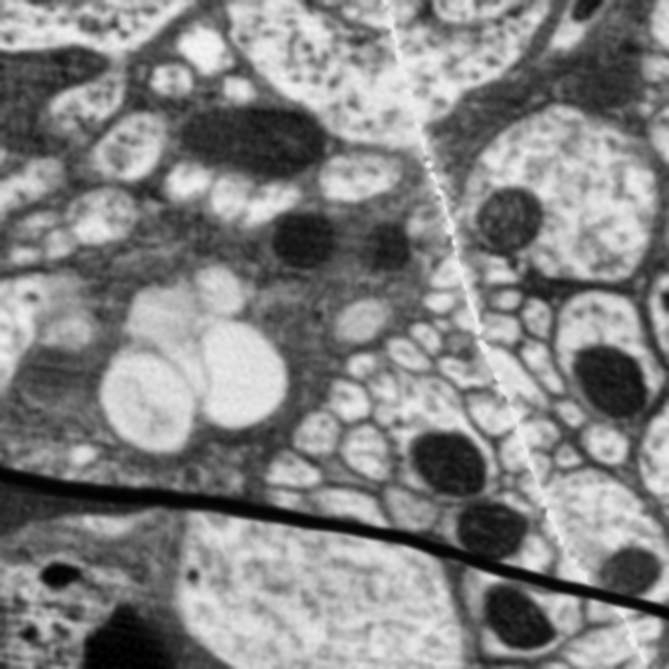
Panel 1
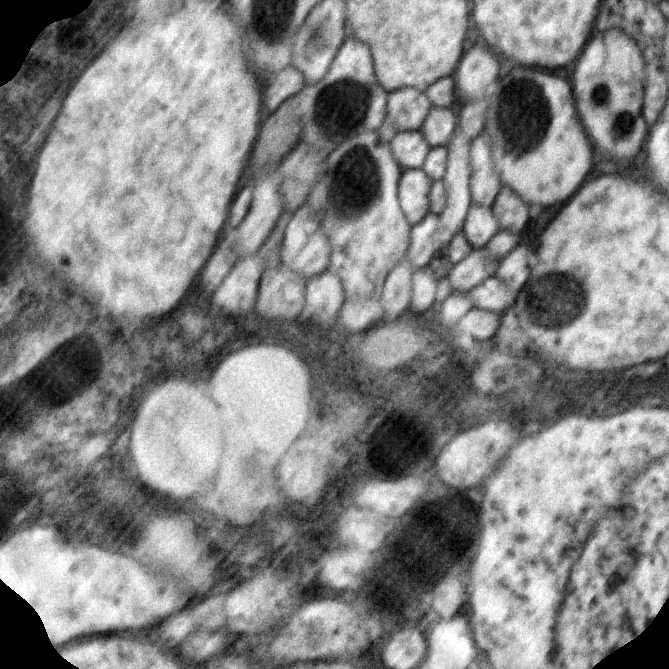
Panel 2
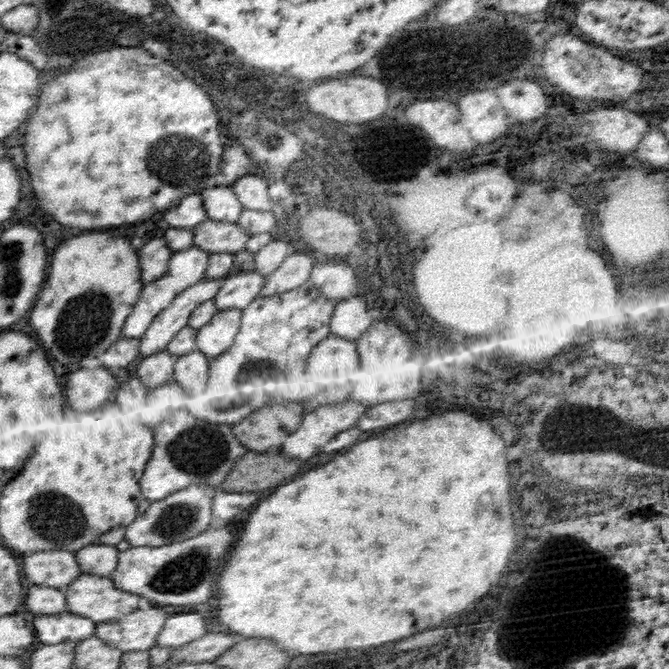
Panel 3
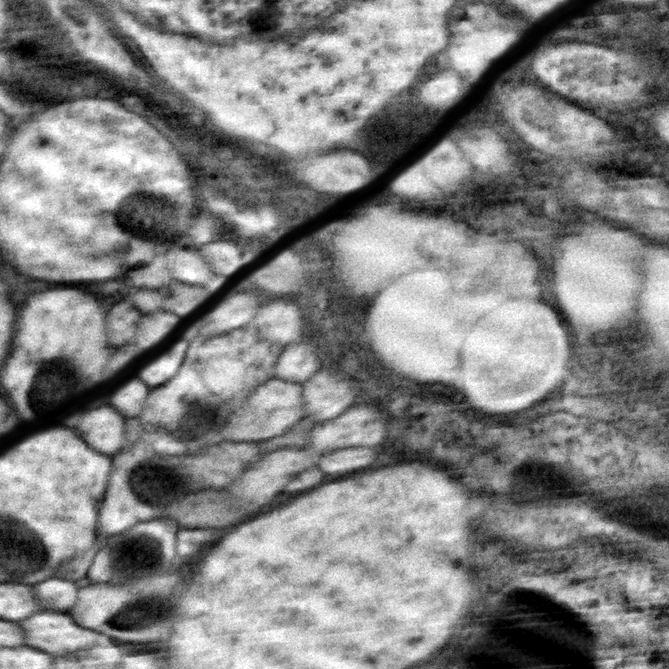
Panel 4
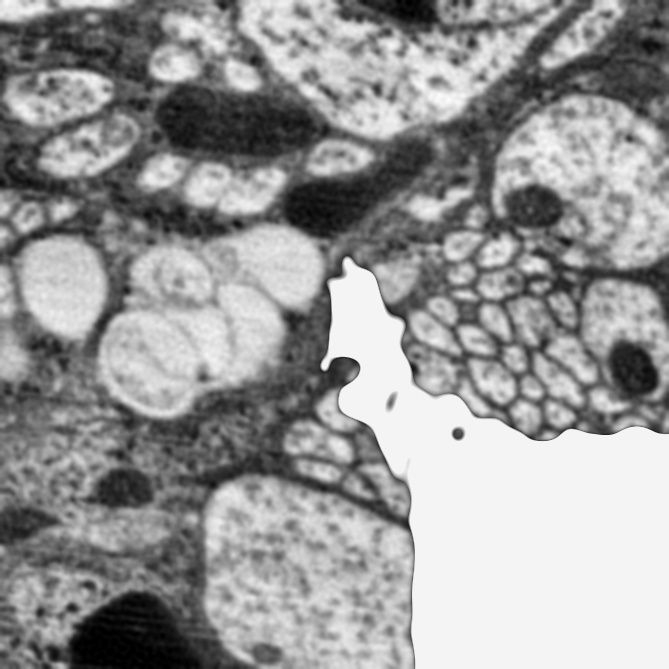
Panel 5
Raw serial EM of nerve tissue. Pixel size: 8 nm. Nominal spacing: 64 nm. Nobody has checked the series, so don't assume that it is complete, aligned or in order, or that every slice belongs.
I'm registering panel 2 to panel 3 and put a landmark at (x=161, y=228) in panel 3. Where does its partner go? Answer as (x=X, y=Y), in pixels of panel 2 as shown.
(x=527, y=235)

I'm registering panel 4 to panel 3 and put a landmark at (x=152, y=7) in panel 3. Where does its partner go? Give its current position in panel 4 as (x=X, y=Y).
(x=129, y=60)

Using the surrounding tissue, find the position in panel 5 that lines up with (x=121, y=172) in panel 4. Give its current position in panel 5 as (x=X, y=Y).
(x=553, y=164)

